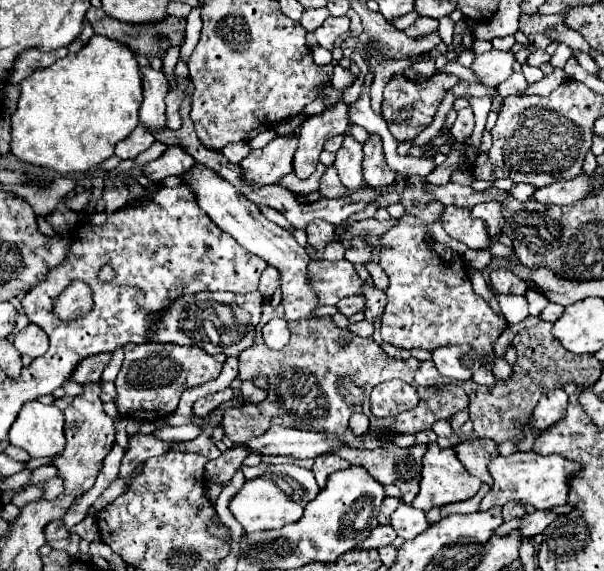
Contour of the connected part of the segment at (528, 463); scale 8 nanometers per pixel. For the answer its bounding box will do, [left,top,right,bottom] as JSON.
[479,452,581,510]

